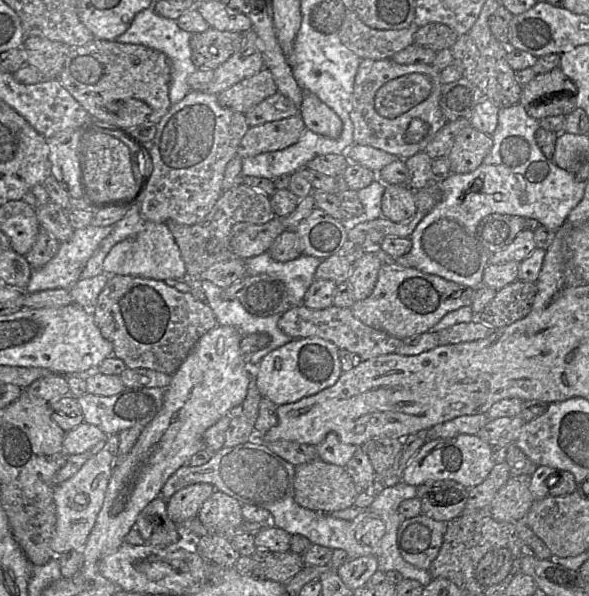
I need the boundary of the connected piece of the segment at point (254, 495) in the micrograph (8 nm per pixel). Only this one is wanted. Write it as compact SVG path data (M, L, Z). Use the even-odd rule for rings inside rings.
M256 435L245 443L222 448L204 465L183 465L166 481L160 496L168 500L186 486L195 483L209 483L214 486L215 490L234 497L241 504L254 505L268 510L272 515L271 524L291 535L303 535L313 544L333 550L343 549L349 559L373 555L375 553L373 547L363 544L363 537L367 537L374 530L376 519L360 513L353 520L348 521L300 506L294 499L295 473L295 465L273 452L265 442L259 439L259 435Z

